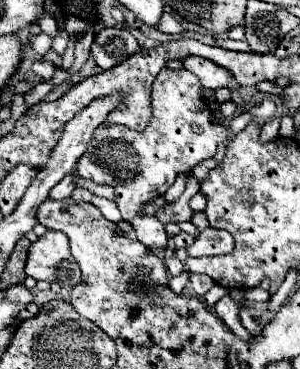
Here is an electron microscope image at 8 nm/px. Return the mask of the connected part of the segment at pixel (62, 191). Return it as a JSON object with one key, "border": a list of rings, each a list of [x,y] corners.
{"border":[[[72,173],[72,175],[66,175],[66,179],[62,179],[56,187],[52,187],[50,189],[50,199],[66,199],[66,197],[70,197],[70,193],[72,193],[72,189],[74,189],[74,177],[76,177],[76,173]]]}

